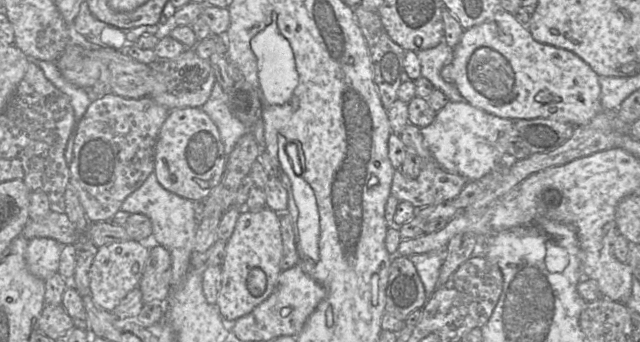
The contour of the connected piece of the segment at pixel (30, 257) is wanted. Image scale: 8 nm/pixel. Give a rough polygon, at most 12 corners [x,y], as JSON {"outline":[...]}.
{"outline":[[30,239],[29,272],[42,280],[58,272],[63,246]]}

